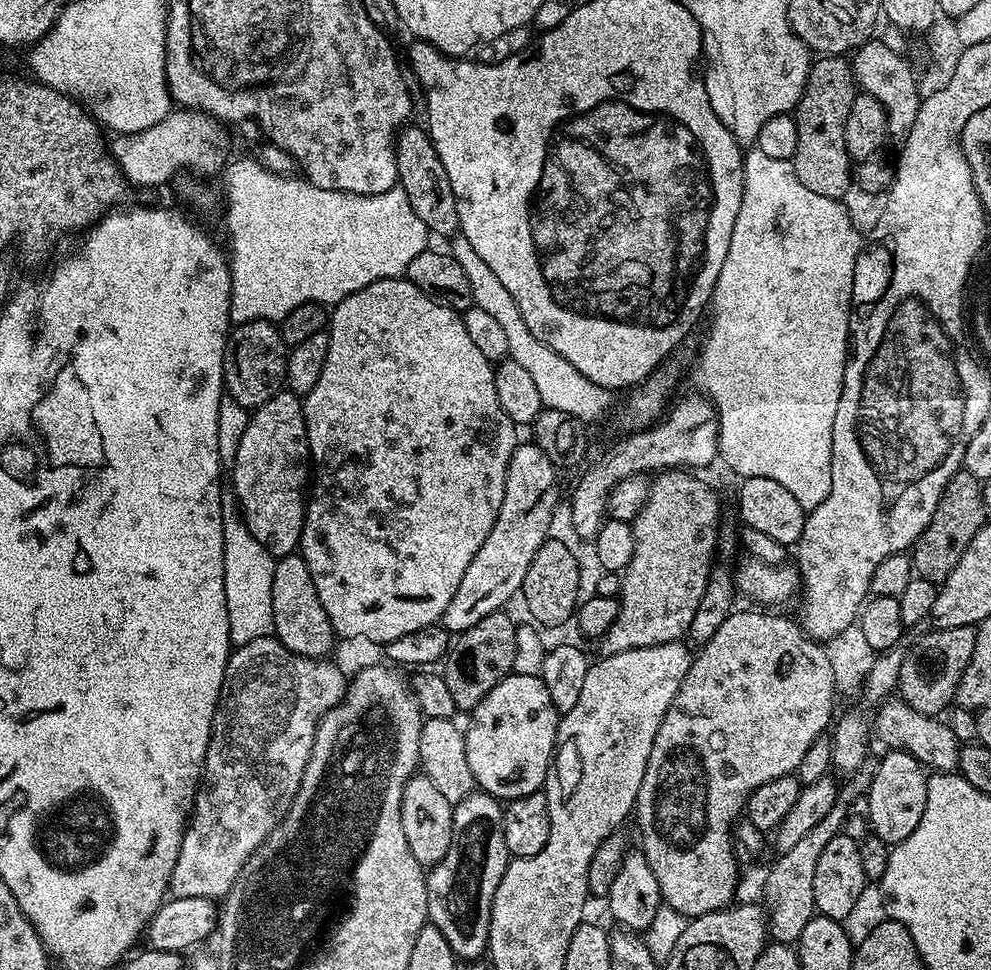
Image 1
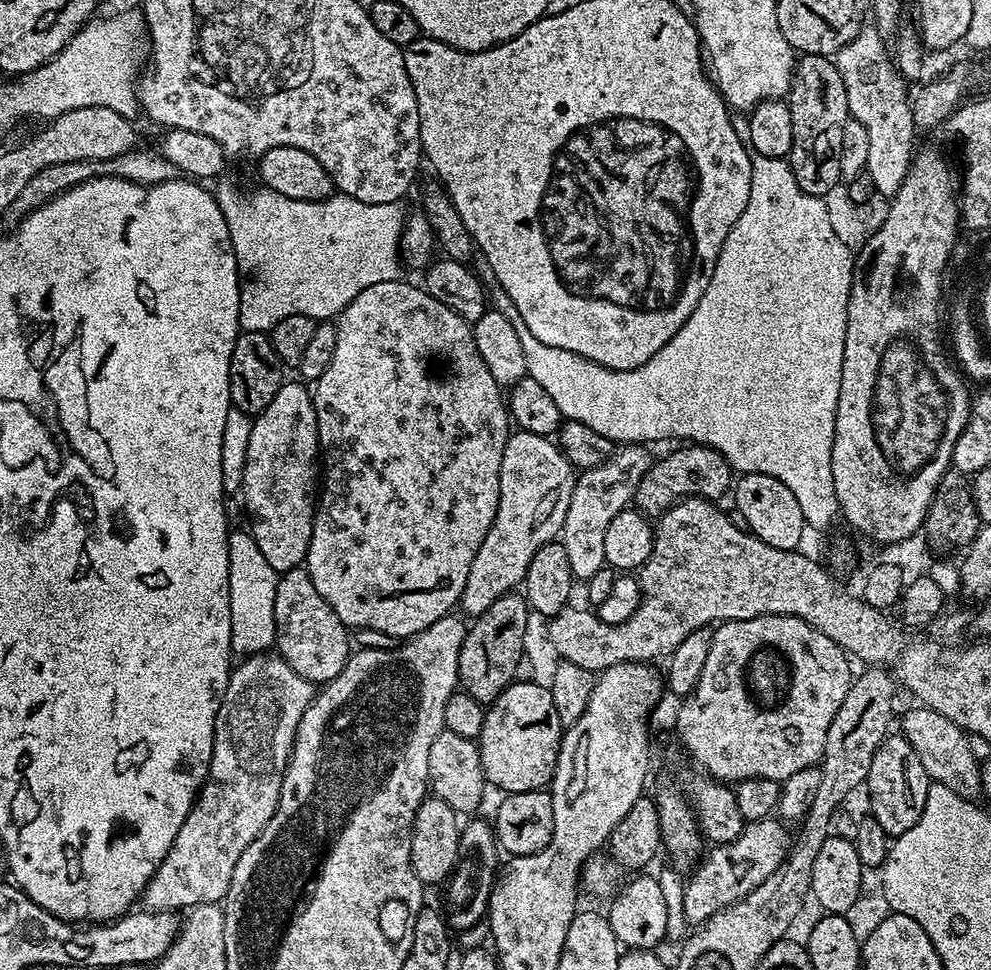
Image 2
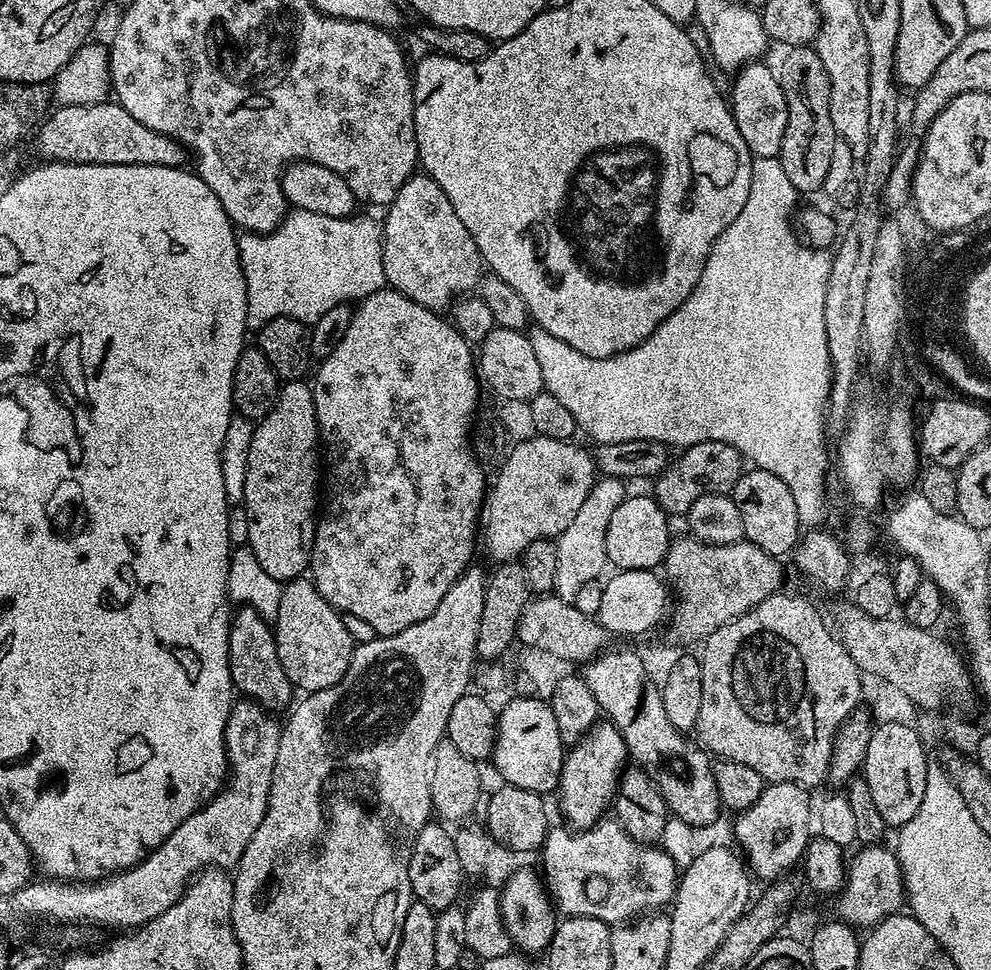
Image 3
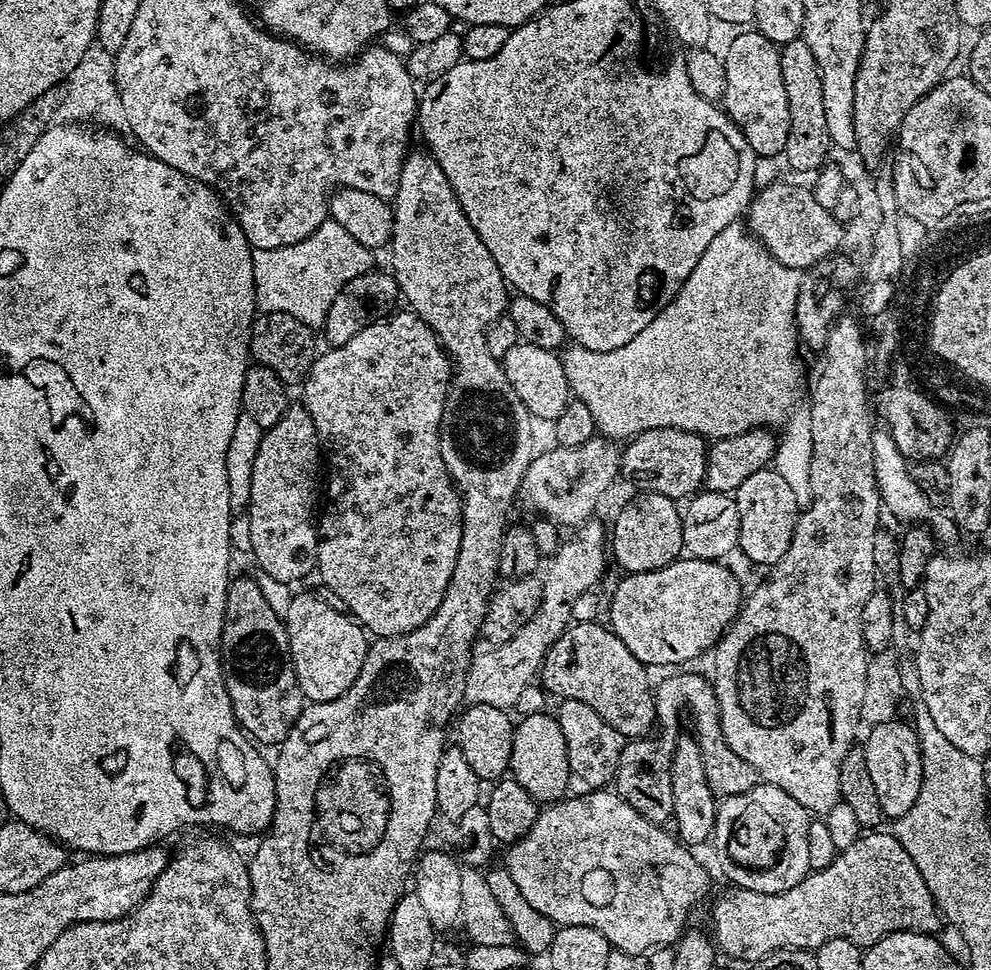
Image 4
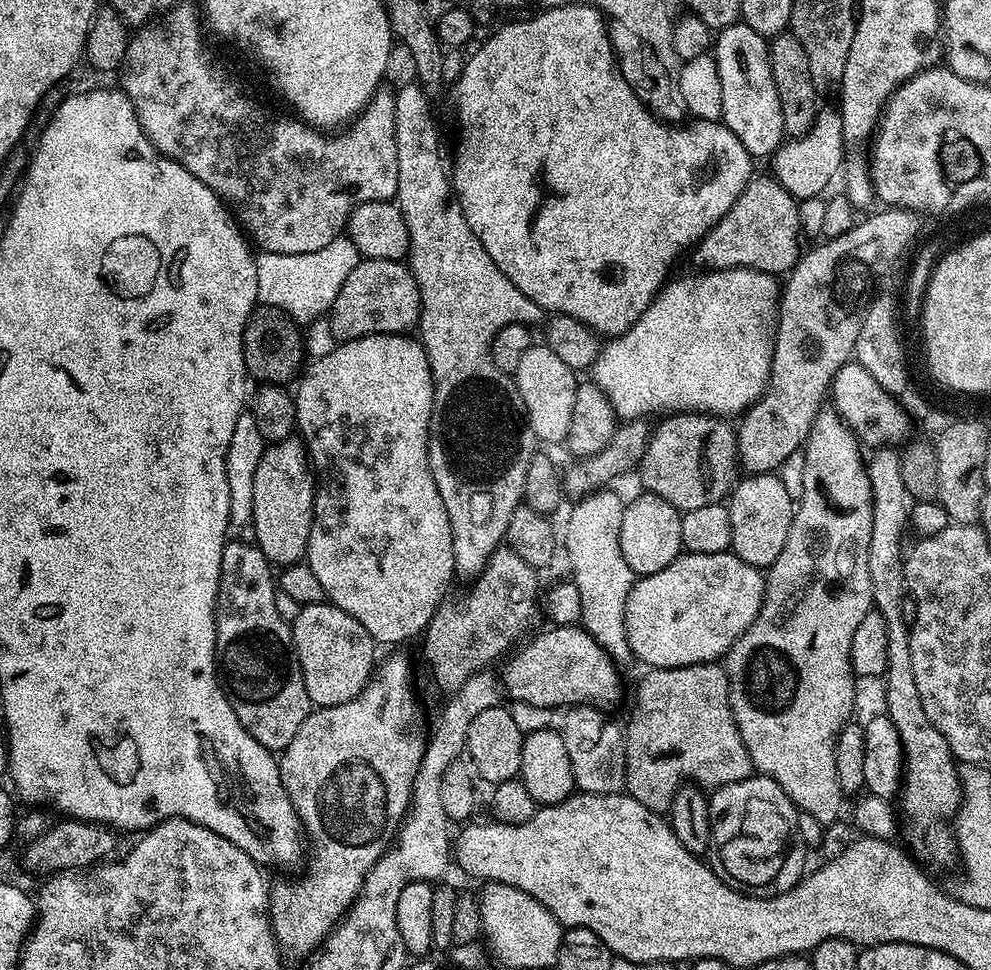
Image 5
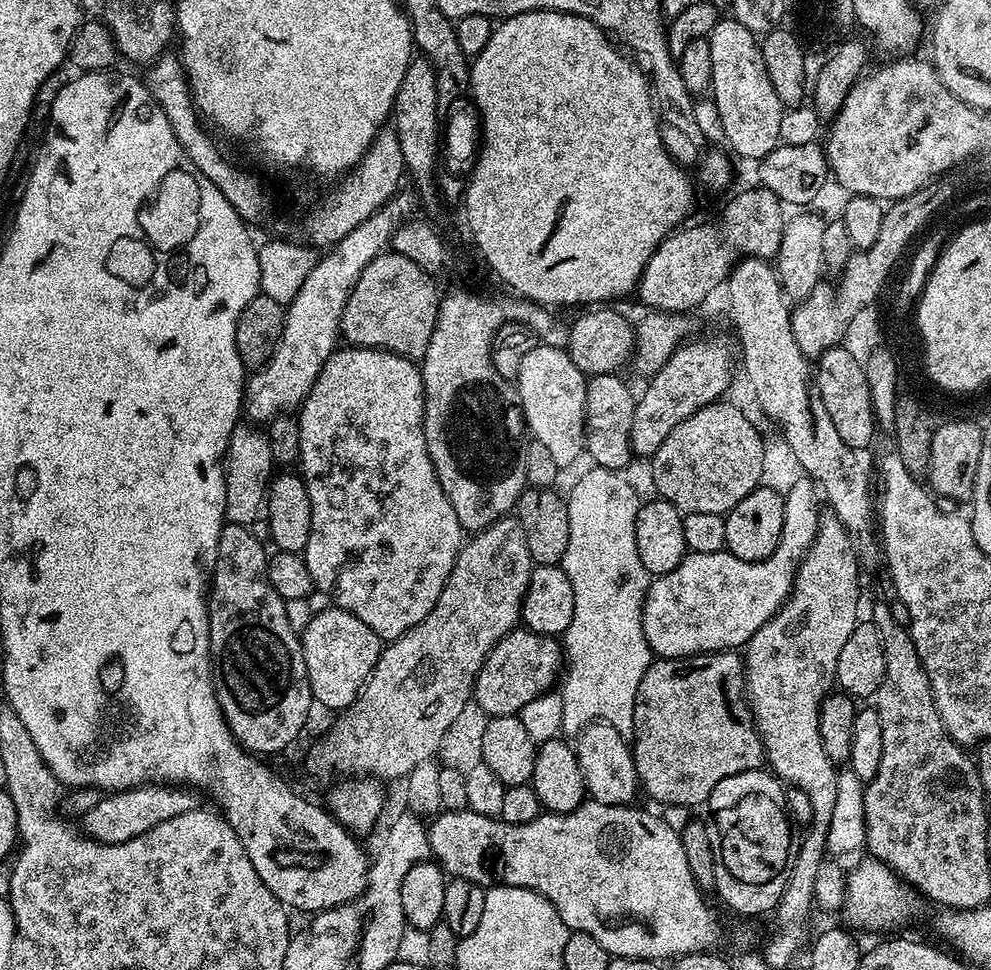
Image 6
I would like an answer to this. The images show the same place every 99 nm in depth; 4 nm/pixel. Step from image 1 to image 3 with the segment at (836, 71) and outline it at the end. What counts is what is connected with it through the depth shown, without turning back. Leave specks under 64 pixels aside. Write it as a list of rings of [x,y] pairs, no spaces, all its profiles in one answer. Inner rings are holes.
[[[789,47],[784,53],[778,79],[782,94],[786,94],[788,117],[778,159],[797,193],[819,192],[830,170],[830,157],[834,155],[834,142],[838,138],[830,118],[830,78],[815,47]]]

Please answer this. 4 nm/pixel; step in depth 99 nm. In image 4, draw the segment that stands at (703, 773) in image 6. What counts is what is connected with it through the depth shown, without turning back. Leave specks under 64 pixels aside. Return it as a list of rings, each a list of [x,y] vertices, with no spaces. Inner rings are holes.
[[[676,670],[673,676],[665,678],[654,688],[656,697],[656,723],[660,733],[649,734],[643,738],[632,738],[625,743],[622,754],[618,758],[618,770],[614,781],[614,790],[626,803],[634,808],[642,818],[661,826],[672,820],[672,787],[670,786],[670,766],[672,752],[676,748],[676,737],[682,731],[680,711],[689,708],[692,720],[696,723],[694,735],[700,742],[702,758],[709,774],[720,775],[718,792],[721,797],[734,794],[746,794],[758,783],[758,769],[750,766],[730,746],[726,746],[726,738],[720,725],[720,703],[712,689],[712,681],[707,675],[699,676],[696,672]],[[667,822],[667,823],[666,823]]]

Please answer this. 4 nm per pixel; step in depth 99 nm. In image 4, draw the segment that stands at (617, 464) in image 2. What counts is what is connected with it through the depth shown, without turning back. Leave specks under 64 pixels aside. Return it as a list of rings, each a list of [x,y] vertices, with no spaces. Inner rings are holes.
[[[585,520],[573,531],[576,533],[569,540],[567,537],[560,549],[547,561],[548,569],[546,564],[540,586],[542,598],[536,607],[536,613],[507,638],[488,646],[492,648],[485,652],[477,651],[473,655],[466,674],[463,698],[465,705],[481,704],[512,710],[523,698],[524,691],[531,686],[532,680],[534,684],[540,667],[544,664],[548,647],[564,633],[570,623],[574,602],[583,592],[593,591],[597,587],[595,584],[604,574],[604,563],[609,563],[610,536],[605,525],[603,528],[598,520]]]

